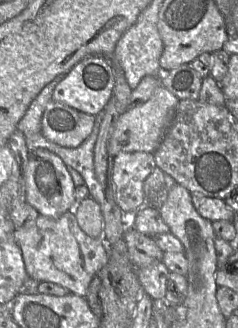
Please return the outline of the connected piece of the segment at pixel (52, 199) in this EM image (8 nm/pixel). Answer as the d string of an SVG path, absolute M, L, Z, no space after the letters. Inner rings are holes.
M46 149L31 151L23 168L26 203L33 206L41 215L59 218L75 207L75 184L67 170L67 165L56 154Z

